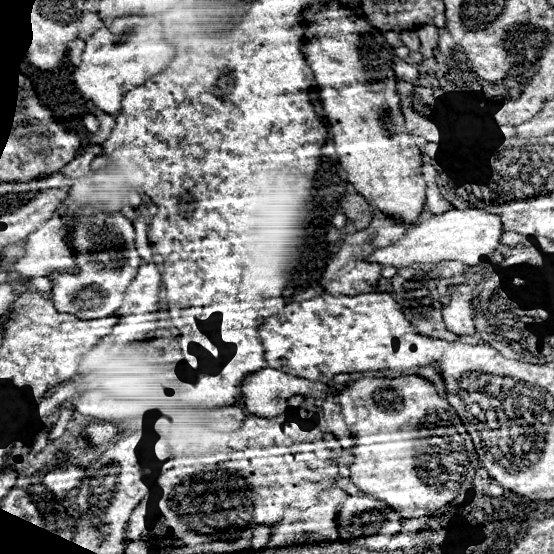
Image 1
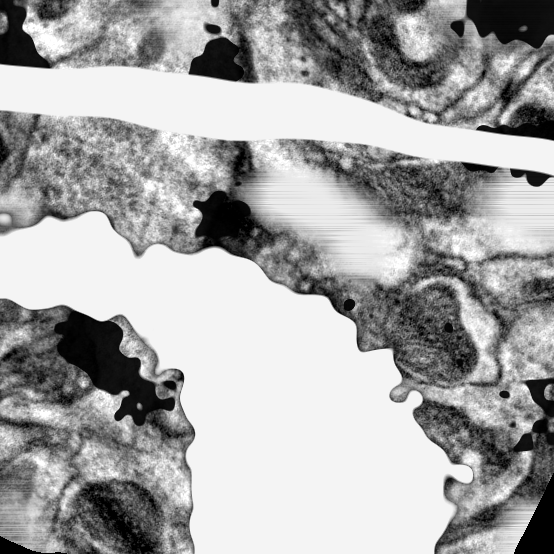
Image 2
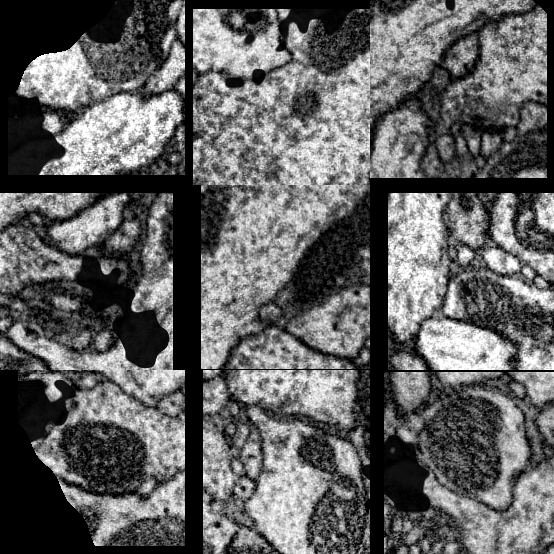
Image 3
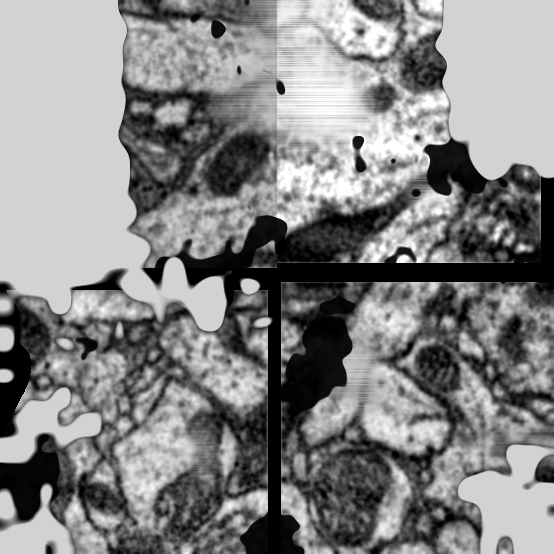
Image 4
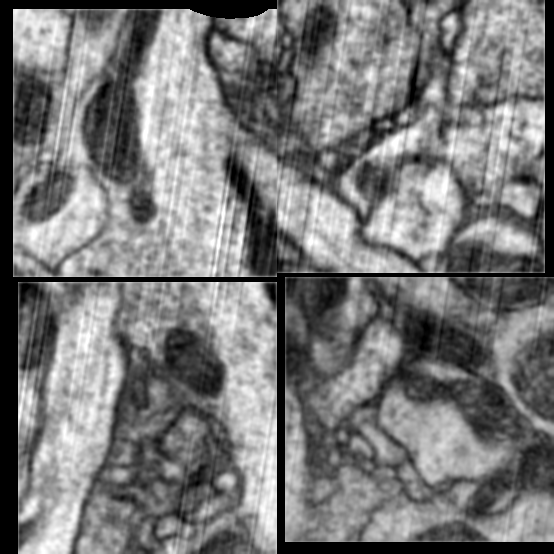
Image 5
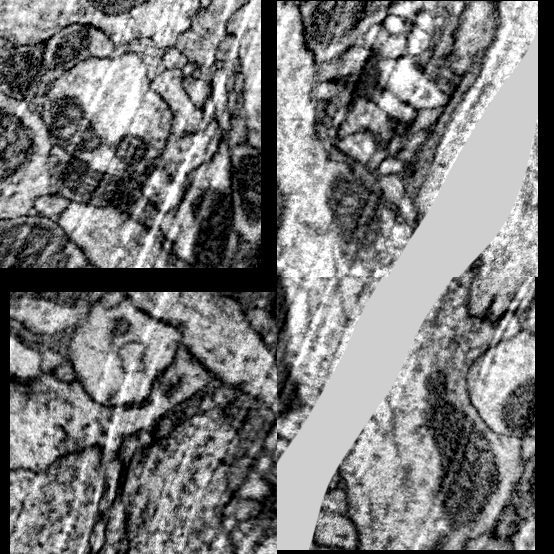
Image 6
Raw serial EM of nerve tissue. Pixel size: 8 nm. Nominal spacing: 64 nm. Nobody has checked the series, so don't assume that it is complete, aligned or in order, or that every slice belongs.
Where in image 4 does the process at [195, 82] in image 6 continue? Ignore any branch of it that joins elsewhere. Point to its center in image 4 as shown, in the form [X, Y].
[148, 373]

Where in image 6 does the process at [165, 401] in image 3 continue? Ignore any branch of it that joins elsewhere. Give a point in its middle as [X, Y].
[229, 50]

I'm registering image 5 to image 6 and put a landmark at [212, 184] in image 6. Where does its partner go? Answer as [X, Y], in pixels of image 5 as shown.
[330, 351]

